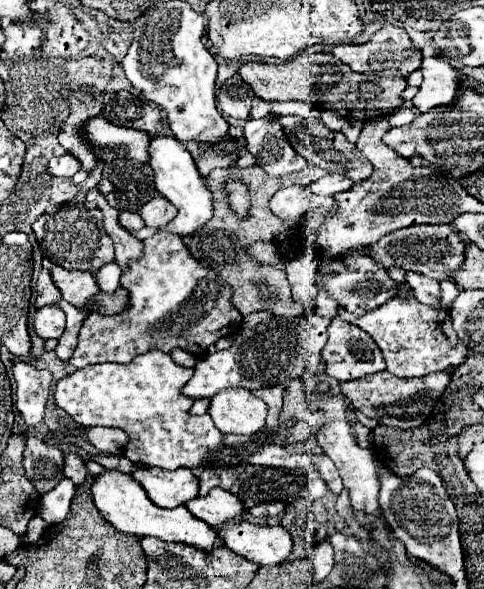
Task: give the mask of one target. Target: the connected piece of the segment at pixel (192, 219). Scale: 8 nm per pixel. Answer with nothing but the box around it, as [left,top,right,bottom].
[148,135,212,237]

